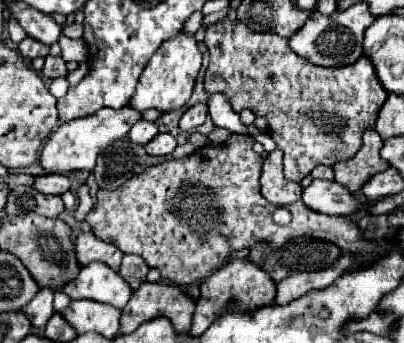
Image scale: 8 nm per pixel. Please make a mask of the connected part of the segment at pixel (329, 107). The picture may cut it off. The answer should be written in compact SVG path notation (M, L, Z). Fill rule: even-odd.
M228 18L208 26L204 42L210 50L210 66L204 76L206 92L224 92L236 112L250 108L256 116L268 118L268 132L276 146L284 152L284 174L294 182L300 182L306 174L310 174L316 164L332 166L338 160L352 158L360 150L364 130L374 128L378 112L388 98L388 92L382 88L382 82L378 82L374 64L368 56L362 56L362 60L342 68L314 66L302 60L302 56L288 46L286 38L274 32L252 32L246 24L230 22Z

